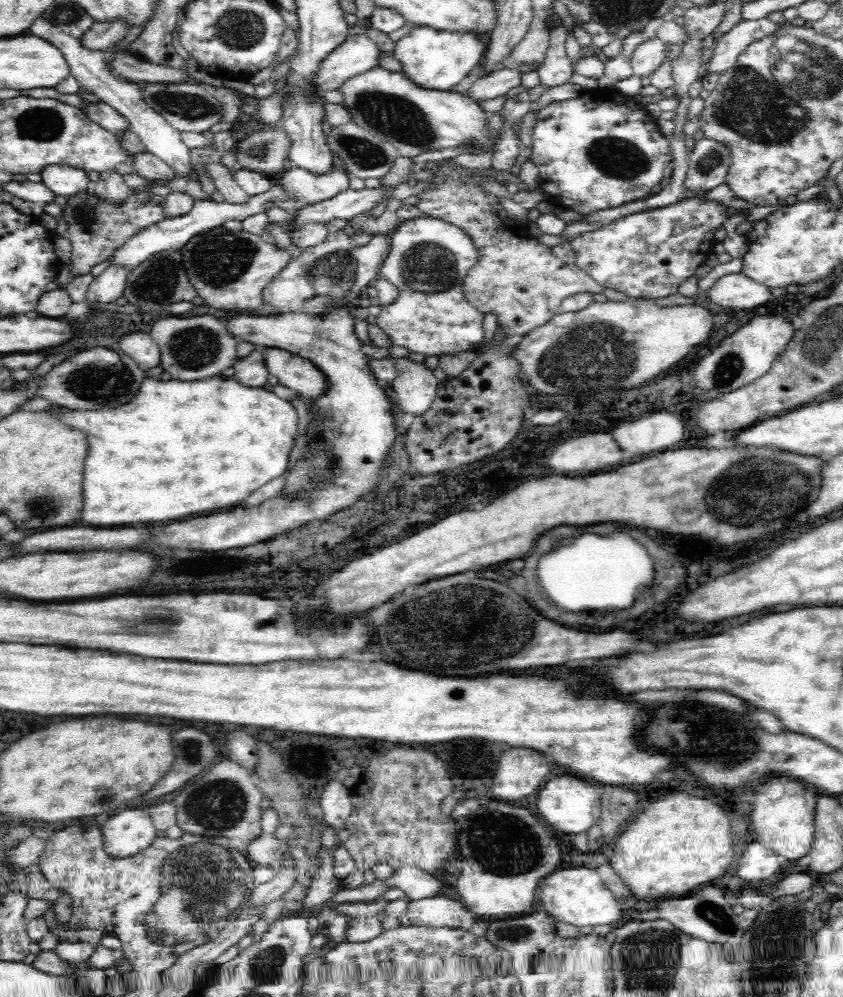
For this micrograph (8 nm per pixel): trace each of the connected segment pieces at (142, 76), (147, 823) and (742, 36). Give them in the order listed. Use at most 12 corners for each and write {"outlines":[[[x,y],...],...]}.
{"outlines":[[[127,51],[112,58],[112,71],[139,84],[188,83],[180,67],[158,66]],[[126,809],[102,824],[104,851],[126,858],[158,832],[146,809]],[[739,21],[717,40],[706,74],[721,75],[758,40],[791,27]]]}

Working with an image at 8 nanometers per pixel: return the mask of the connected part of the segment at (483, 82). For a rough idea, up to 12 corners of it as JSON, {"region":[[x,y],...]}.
{"region":[[504,67],[470,86],[476,102],[500,98],[521,84],[520,70]]}

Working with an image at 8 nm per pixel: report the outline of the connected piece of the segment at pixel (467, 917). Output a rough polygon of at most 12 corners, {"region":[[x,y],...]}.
{"region":[[440,895],[410,900],[412,926],[469,930],[461,902]]}

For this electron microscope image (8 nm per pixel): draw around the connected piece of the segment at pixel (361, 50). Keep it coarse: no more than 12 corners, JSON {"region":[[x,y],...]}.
{"region":[[351,31],[320,66],[322,96],[379,64],[380,46]]}

